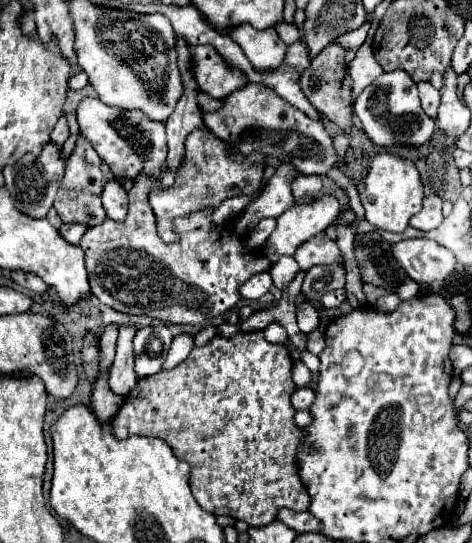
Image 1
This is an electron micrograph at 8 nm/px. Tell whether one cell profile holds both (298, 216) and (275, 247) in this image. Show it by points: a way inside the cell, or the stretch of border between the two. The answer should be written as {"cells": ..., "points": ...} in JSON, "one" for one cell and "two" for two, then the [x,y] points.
{"cells":"one","points":[[291,232]]}

